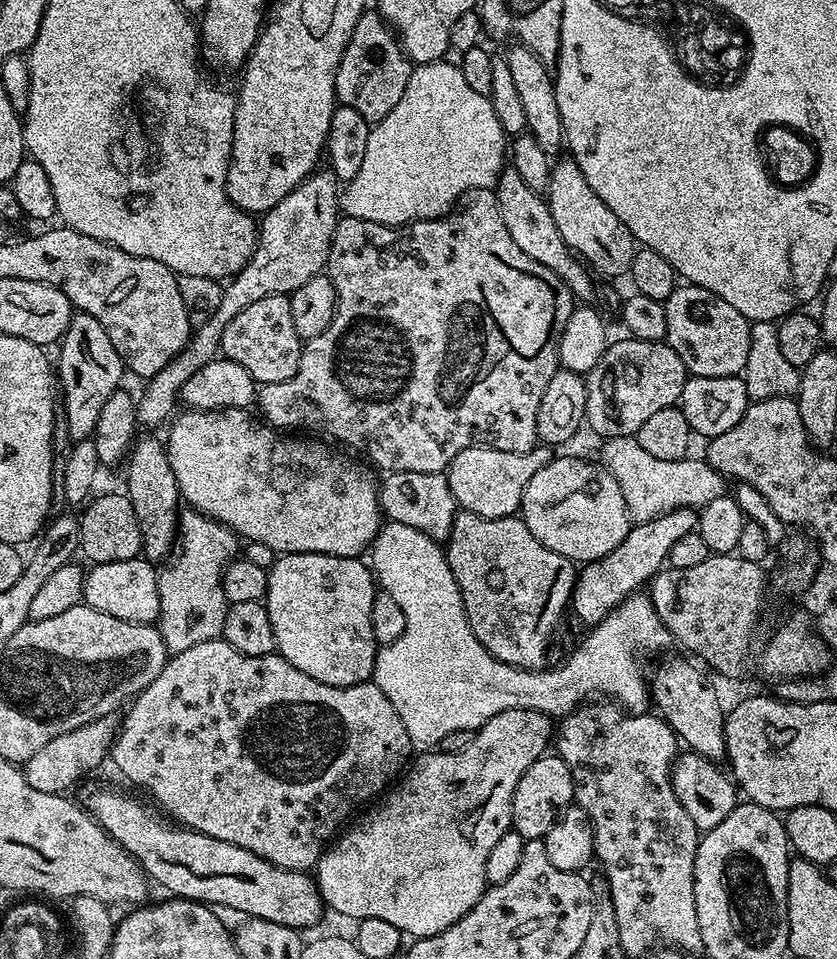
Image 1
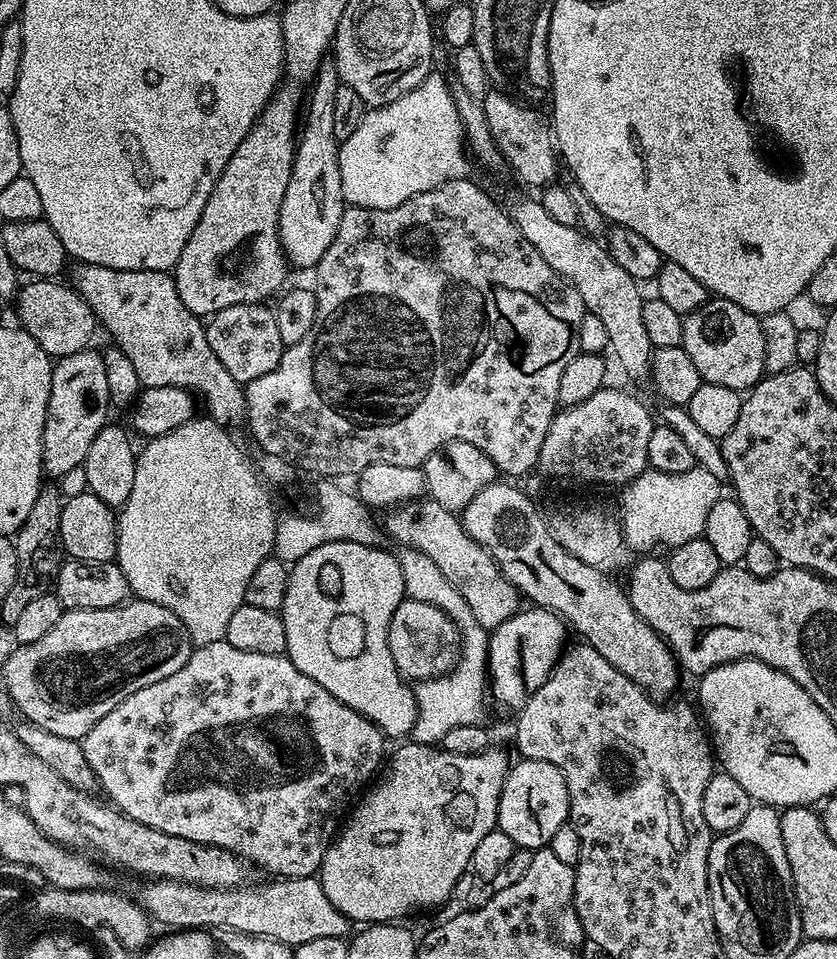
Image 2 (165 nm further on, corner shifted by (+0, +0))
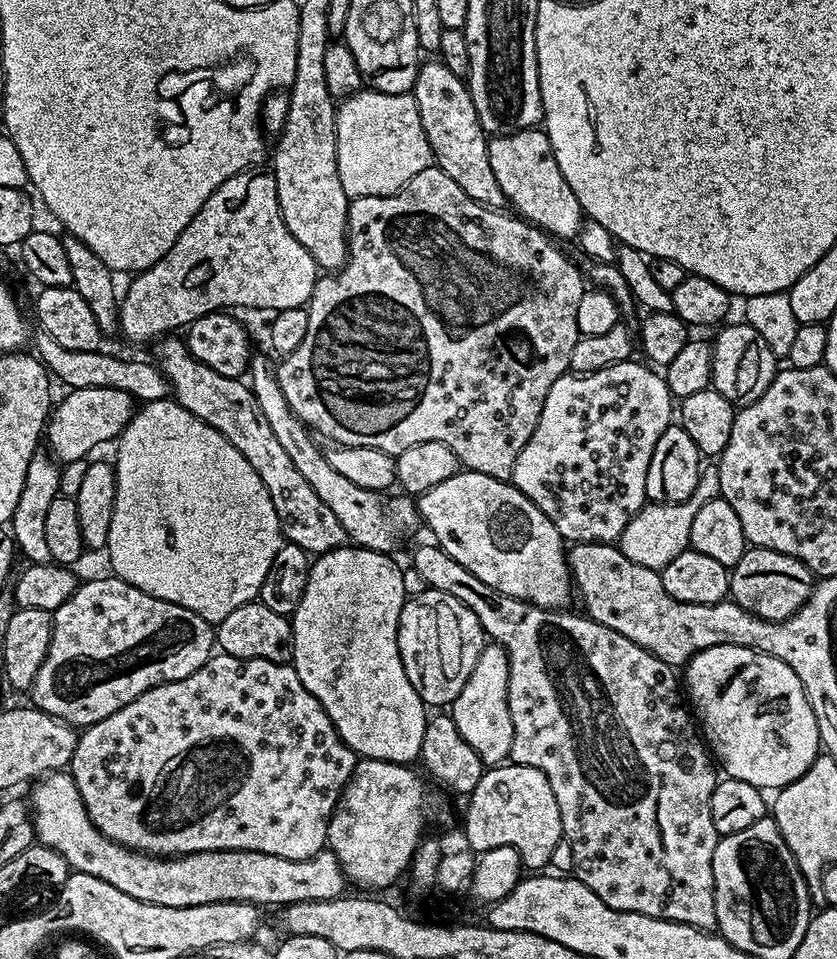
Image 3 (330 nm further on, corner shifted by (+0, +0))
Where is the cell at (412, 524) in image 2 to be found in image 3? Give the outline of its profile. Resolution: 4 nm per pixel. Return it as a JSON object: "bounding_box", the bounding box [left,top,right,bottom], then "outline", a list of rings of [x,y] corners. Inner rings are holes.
{"bounding_box":[250,355,422,552],"outline":[[[253,355],[250,365],[250,387],[262,414],[266,414],[266,422],[270,422],[270,430],[278,437],[282,450],[290,454],[290,462],[294,462],[294,470],[302,473],[302,478],[310,482],[319,498],[330,506],[331,513],[336,515],[345,530],[347,539],[357,548],[369,548],[375,552],[393,551],[392,544],[412,536],[422,528],[422,521],[417,501],[407,494],[392,496],[366,490],[354,482],[348,481],[343,474],[338,474],[334,466],[330,466],[325,449],[315,444],[317,441],[310,435],[308,425],[301,422],[290,410],[290,402],[286,402],[286,394],[282,394],[282,386],[276,377],[276,368],[266,357]]]}

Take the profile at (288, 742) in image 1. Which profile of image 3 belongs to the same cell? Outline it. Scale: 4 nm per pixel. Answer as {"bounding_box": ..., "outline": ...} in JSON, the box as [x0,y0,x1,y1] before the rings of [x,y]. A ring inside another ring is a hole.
{"bounding_box":[70,654,357,860],"outline":[[[214,654],[201,668],[194,670],[194,674],[190,674],[184,680],[175,680],[174,682],[166,682],[165,684],[148,688],[138,698],[134,698],[134,702],[122,706],[122,710],[114,710],[114,714],[110,714],[110,718],[102,718],[102,722],[94,722],[90,727],[83,729],[76,738],[76,749],[72,755],[70,775],[72,781],[78,786],[78,790],[82,794],[82,802],[86,806],[86,810],[90,814],[90,818],[97,830],[107,840],[113,840],[116,844],[121,844],[138,852],[144,852],[147,856],[166,856],[171,858],[173,856],[185,856],[191,852],[254,850],[262,854],[278,854],[278,858],[301,860],[302,858],[310,858],[314,854],[325,851],[328,843],[328,827],[332,821],[332,812],[336,809],[336,803],[340,801],[341,794],[344,793],[344,787],[348,784],[348,779],[352,776],[352,771],[356,768],[357,759],[356,753],[351,752],[346,746],[346,742],[342,742],[342,738],[336,733],[336,727],[330,722],[330,718],[326,714],[324,707],[318,702],[318,698],[314,698],[314,694],[310,694],[310,690],[306,690],[306,686],[302,686],[302,678],[298,678],[298,674],[292,669],[291,664],[275,664],[274,662],[266,662],[265,660],[243,660],[242,658],[234,658],[233,656]]]}

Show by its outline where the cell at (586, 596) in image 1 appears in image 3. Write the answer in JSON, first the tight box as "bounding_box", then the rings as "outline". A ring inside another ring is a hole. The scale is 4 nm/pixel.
{"bounding_box":[450,643,514,766],"outline":[[[485,643],[474,670],[470,670],[470,678],[466,678],[466,686],[462,686],[462,694],[450,705],[450,715],[462,738],[474,746],[485,766],[499,766],[511,757],[514,726],[508,709],[508,653],[502,645]]]}

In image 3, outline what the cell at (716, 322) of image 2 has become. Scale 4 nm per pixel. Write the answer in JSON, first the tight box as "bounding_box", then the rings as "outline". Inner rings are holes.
{"bounding_box":[712,322,778,406],"outline":[[[728,322],[719,329],[712,346],[712,383],[718,394],[722,394],[734,406],[743,406],[762,398],[766,386],[776,377],[778,371],[778,357],[766,346],[762,334],[754,330],[749,324]]]}

